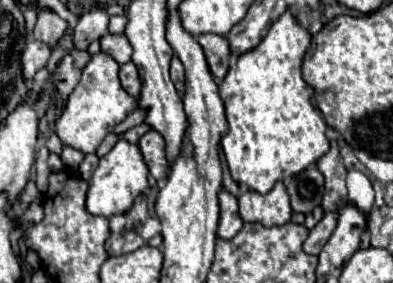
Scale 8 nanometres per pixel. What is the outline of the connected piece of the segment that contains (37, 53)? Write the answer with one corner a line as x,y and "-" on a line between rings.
29,40
27,46
25,46
25,52
23,52
23,72
25,72
25,80
27,84
31,82
33,74
47,66
47,60
51,56
51,46
45,46
45,42
37,42
37,40

